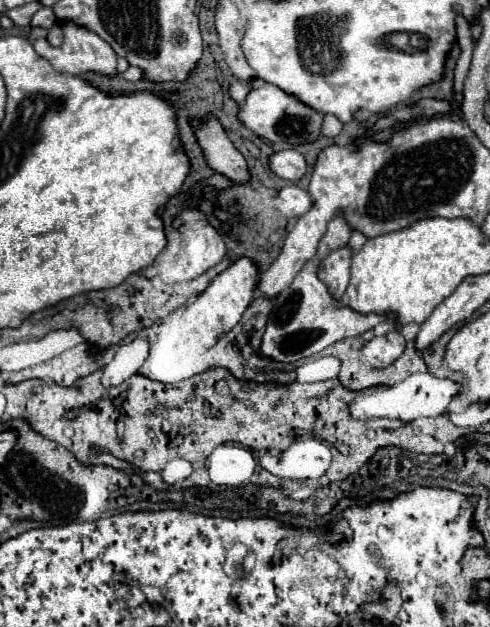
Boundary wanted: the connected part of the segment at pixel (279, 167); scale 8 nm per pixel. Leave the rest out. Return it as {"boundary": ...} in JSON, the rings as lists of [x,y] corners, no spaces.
{"boundary":[[[281,150],[281,152],[273,154],[269,158],[269,166],[279,178],[291,180],[291,182],[301,180],[307,172],[307,162],[305,162],[303,154],[299,154],[297,150]]]}

